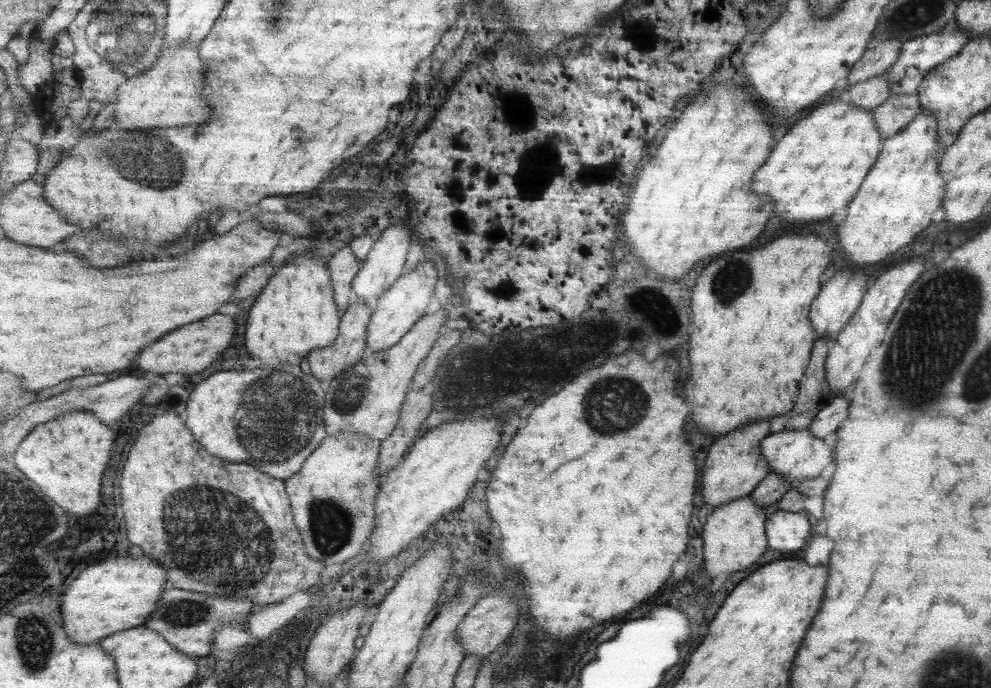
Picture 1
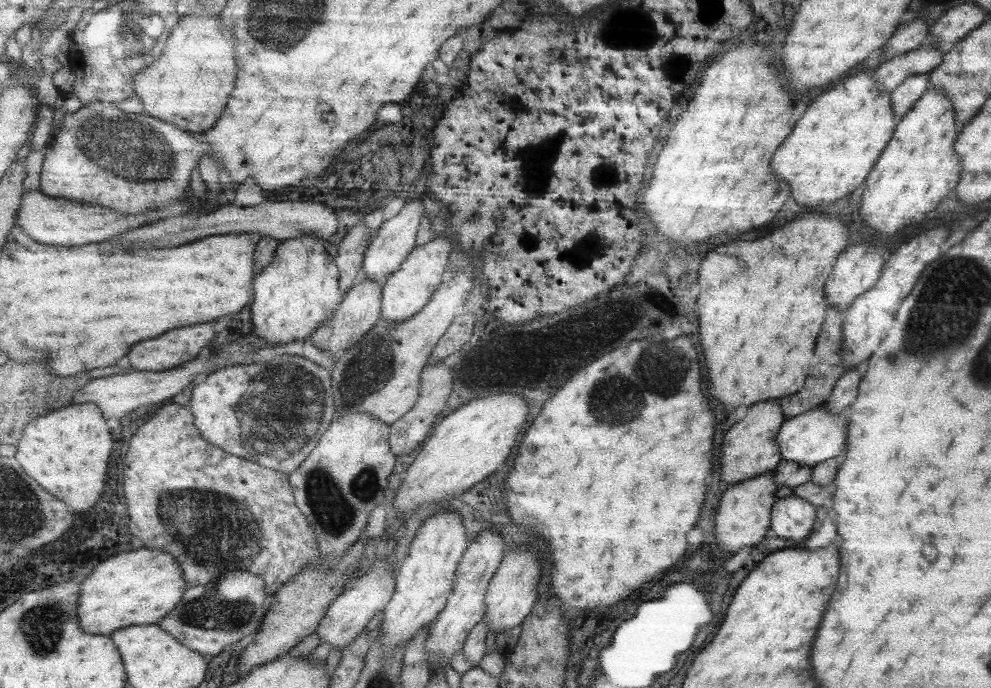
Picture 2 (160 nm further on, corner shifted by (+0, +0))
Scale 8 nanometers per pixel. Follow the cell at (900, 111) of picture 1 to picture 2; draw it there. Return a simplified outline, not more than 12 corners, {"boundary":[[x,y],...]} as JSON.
{"boundary":[[928,73],[901,81],[890,93],[901,118],[928,90]]}

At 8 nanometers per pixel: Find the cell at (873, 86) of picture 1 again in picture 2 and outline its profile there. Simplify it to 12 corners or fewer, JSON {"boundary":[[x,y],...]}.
{"boundary":[[925,42],[881,63],[873,81],[890,93],[941,64],[944,46]]}

